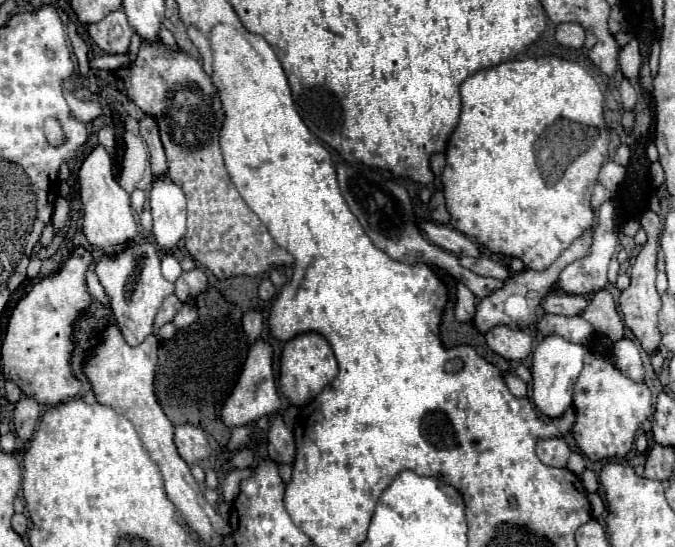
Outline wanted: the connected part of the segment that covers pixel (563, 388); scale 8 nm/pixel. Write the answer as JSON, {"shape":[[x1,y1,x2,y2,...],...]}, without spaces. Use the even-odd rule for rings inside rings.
{"shape":[[547,335,539,341,533,353,533,367,531,367,531,373,533,373,533,397,531,399,543,415,559,417,571,405,573,385,583,369,585,351,587,349,581,343,571,343,559,335]]}

